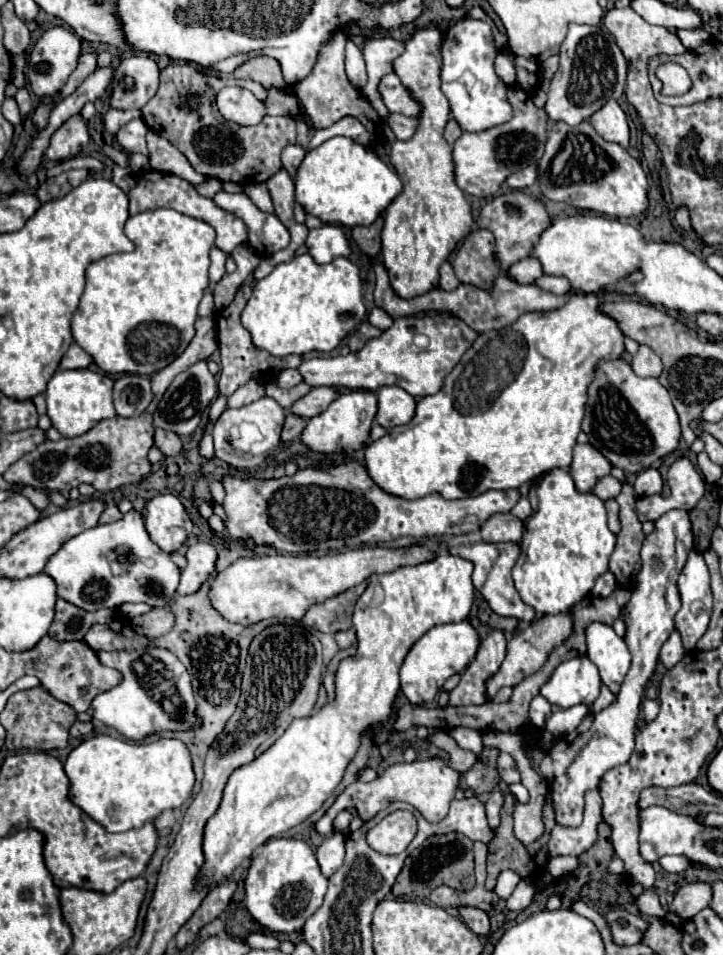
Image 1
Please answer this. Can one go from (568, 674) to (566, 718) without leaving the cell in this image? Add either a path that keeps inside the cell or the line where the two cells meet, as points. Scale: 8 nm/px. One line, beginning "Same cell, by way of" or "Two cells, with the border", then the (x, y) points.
Two cells, with the border (555, 709), (569, 709), (569, 707), (573, 707), (579, 704), (587, 705), (587, 707), (590, 708)

